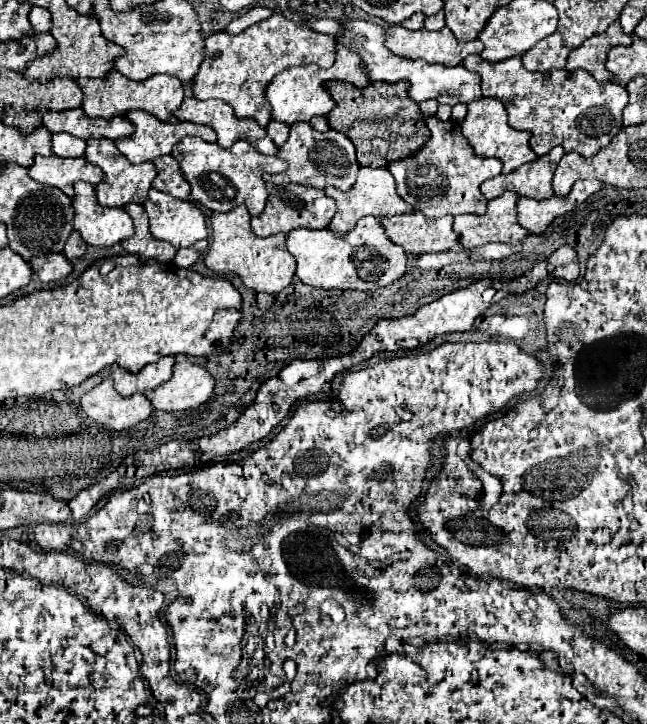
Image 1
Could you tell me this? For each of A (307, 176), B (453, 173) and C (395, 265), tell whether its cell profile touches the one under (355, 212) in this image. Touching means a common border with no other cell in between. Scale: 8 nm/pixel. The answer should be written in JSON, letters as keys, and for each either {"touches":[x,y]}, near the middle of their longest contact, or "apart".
{"A":{"touches":[347,189]},"B":{"touches":[396,189]},"C":{"touches":[354,226]}}

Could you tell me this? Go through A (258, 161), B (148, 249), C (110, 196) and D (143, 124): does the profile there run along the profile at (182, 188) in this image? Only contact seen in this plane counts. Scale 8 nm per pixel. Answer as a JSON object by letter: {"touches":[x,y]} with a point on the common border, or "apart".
{"A":{"touches":[182,173]},"B":"apart","C":{"touches":[155,175]},"D":{"touches":[160,156]}}

